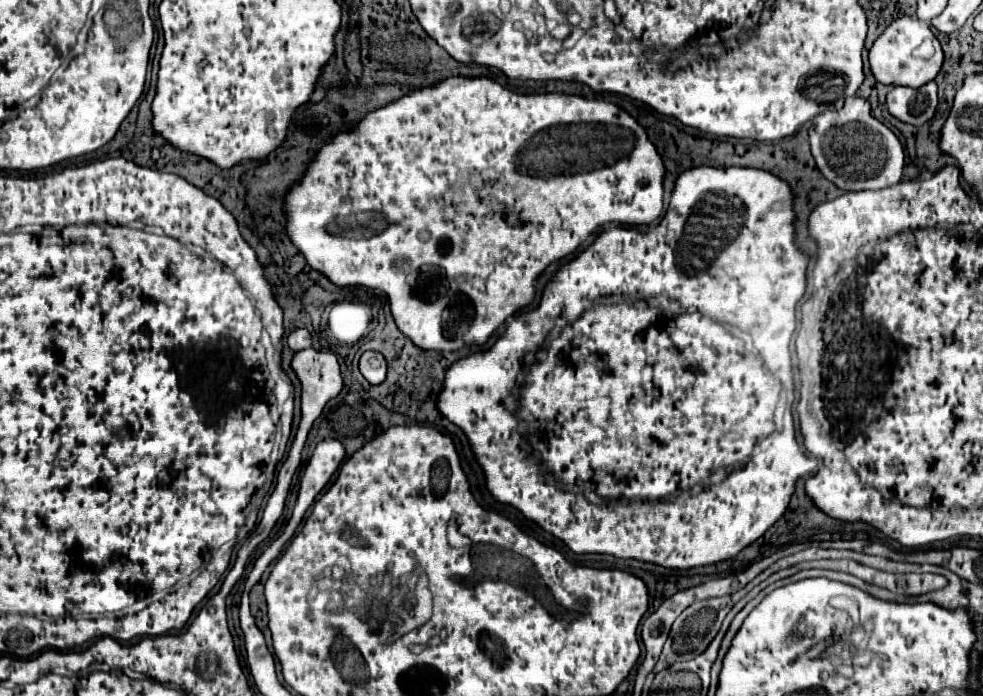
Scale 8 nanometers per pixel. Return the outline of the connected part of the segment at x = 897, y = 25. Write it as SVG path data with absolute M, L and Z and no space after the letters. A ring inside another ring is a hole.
M909 15L899 17L897 21L893 21L873 43L873 47L869 49L869 65L871 71L875 75L875 79L883 85L907 85L907 87L921 87L927 81L933 81L935 75L939 73L943 63L943 51L941 45L937 41L937 37L933 35L929 23L923 23L919 19L913 19ZM925 41L933 41L933 55L931 57L915 57L915 49Z

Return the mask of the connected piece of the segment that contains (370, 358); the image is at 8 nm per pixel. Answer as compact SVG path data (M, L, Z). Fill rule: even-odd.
M365 351L361 361L359 361L359 369L361 375L371 383L371 385L379 385L385 381L387 375L387 363L385 357L377 351Z

